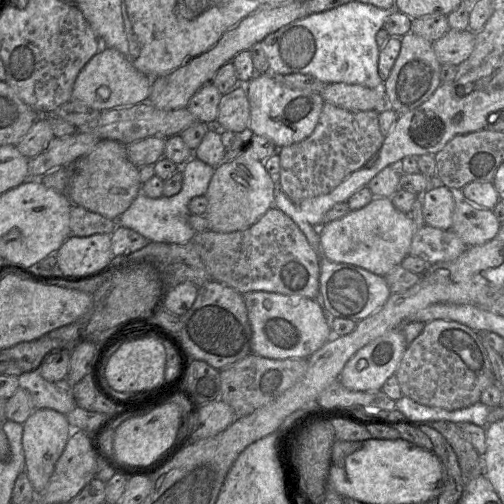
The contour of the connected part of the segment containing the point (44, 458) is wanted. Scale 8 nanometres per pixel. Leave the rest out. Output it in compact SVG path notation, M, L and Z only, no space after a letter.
M35 409L23 423L22 444L25 455L25 472L35 490L41 493L47 486L69 437L73 432L67 417L52 409Z

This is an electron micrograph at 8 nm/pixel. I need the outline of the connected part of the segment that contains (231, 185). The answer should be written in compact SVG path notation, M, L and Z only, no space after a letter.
M244 150L230 162L220 163L205 195L208 206L205 218L209 230L221 233L243 231L255 224L274 204L275 180L266 171L262 161Z

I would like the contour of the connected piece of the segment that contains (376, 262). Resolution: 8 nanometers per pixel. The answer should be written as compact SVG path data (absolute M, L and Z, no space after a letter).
M374 197L365 207L323 224L319 228L324 256L334 263L347 263L385 277L409 255L415 225L408 214L397 210L391 198Z

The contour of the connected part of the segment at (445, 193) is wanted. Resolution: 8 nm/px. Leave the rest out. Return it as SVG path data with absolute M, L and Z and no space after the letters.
M437 184L426 191L422 198L425 225L450 230L458 194L442 184Z

